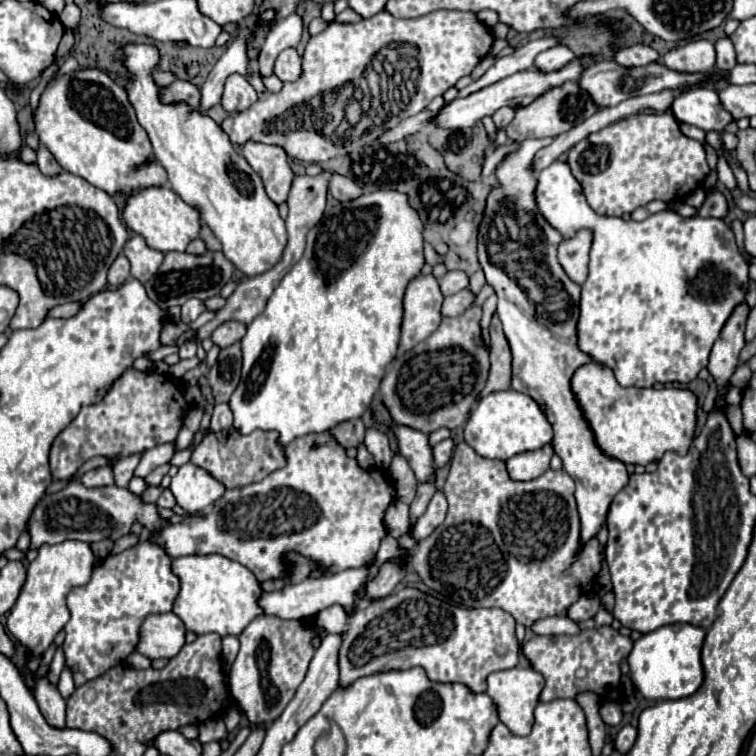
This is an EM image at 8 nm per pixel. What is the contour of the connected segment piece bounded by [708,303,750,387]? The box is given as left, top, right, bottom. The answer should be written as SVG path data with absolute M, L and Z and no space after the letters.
M740 303L728 321L724 323L720 337L716 339L710 359L708 359L708 371L714 375L718 387L728 385L730 375L734 373L738 365L738 353L744 347L744 327L746 327L746 317L748 317L750 307L746 303Z

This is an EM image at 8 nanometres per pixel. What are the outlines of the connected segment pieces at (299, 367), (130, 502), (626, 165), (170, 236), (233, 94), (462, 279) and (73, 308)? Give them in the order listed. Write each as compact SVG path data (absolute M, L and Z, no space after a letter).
M380 189L372 193L364 193L352 201L336 201L328 199L326 211L322 221L310 229L308 233L308 245L302 255L302 259L284 275L280 285L274 289L272 297L268 299L268 305L264 313L260 313L250 325L248 331L242 339L242 355L244 355L244 367L242 367L242 381L238 389L234 391L230 399L230 409L234 413L234 427L242 431L244 435L252 433L254 429L274 429L280 433L280 443L288 445L296 437L308 435L308 433L324 433L330 427L346 421L346 419L356 419L362 417L362 413L368 409L370 401L378 393L380 381L384 377L386 365L394 359L398 341L400 341L400 323L402 323L402 297L406 291L406 285L420 275L422 265L424 265L424 223L420 219L420 213L410 205L408 195L394 191L394 189Z
M80 481L70 483L62 491L54 495L42 497L42 501L36 505L30 517L30 537L32 547L40 547L42 543L62 543L66 539L78 539L86 543L96 543L102 539L116 541L130 533L132 523L140 523L148 531L160 531L170 525L168 519L162 519L158 515L156 503L142 501L140 495L134 495L128 489L110 485L110 487L98 487L98 489L86 489Z
M666 113L630 115L588 135L568 151L568 167L582 185L588 205L600 215L616 217L654 199L666 203L682 199L710 173L702 143L682 135L676 119Z
M144 187L128 195L126 205L122 209L122 221L126 223L128 229L142 235L148 247L158 249L162 253L184 251L186 245L198 237L198 231L202 227L198 211L188 203L184 203L182 197L168 187Z
M232 73L226 79L224 95L222 95L222 107L226 111L246 111L250 105L254 105L258 99L258 93L252 89L248 79L244 75Z
M448 271L442 279L440 279L440 289L444 295L454 295L462 289L466 289L470 283L468 275L464 271Z
M64 303L64 305L56 305L48 311L50 317L70 317L70 315L76 315L78 313L78 303Z

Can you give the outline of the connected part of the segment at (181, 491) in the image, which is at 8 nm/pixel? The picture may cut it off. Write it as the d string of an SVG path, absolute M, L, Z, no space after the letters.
M184 463L172 477L170 491L174 493L176 503L186 513L196 513L212 507L226 489L210 473L202 471L192 463Z

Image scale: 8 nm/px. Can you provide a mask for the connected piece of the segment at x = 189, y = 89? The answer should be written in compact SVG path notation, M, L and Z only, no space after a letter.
M174 81L172 85L160 89L160 101L164 105L186 103L192 109L196 109L198 107L198 87L194 87L188 81Z

